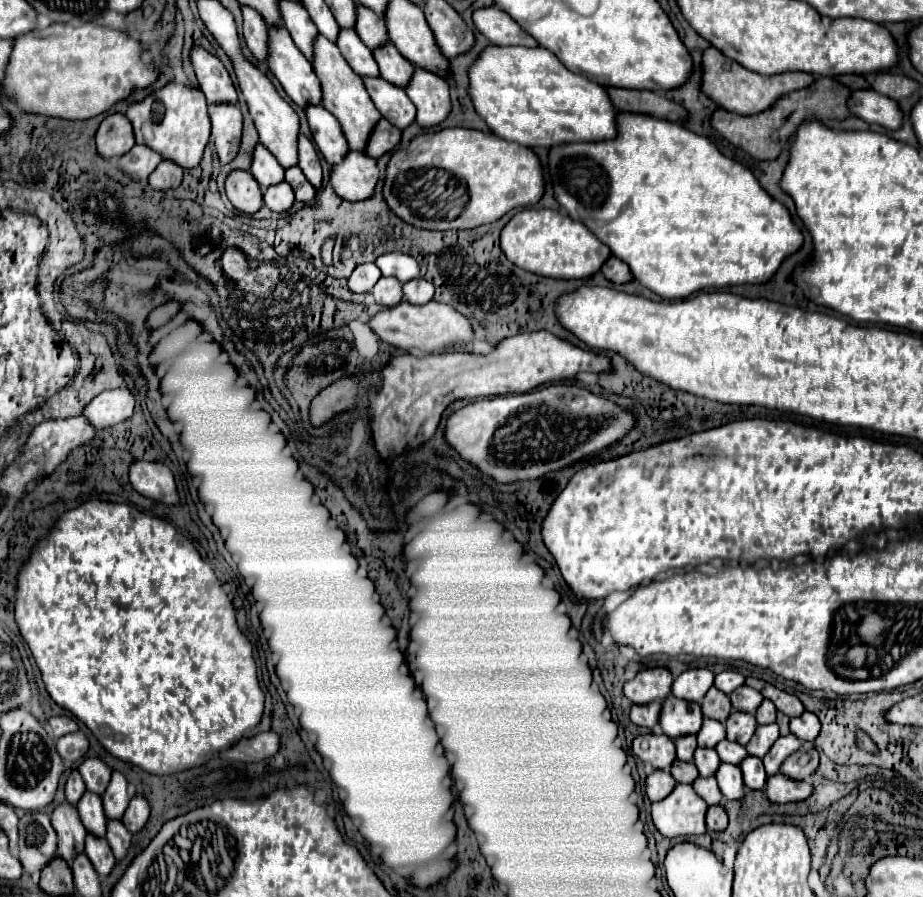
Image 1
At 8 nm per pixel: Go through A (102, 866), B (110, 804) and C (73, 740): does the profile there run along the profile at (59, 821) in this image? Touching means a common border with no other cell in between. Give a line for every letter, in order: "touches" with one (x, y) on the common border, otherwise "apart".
A: touches (84, 843)
B: apart
C: apart

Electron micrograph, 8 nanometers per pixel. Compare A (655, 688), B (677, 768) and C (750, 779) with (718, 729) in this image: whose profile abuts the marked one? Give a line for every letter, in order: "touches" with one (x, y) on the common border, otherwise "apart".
A: apart
B: apart
C: apart

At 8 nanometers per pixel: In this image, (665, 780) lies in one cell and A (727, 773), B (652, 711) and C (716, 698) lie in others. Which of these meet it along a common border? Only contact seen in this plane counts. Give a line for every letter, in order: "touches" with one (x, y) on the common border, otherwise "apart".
A: apart
B: apart
C: apart

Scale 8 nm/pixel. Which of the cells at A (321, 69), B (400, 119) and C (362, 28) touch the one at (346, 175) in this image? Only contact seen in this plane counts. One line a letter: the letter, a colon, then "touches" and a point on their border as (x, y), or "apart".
A: touches (358, 151)
B: apart
C: apart

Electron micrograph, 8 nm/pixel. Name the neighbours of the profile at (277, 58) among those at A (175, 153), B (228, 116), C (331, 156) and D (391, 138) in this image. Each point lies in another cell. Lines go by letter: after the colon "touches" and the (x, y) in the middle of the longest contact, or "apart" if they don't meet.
A: apart
B: apart
C: touches (313, 105)
D: apart

